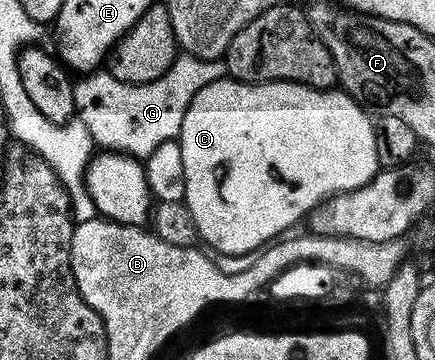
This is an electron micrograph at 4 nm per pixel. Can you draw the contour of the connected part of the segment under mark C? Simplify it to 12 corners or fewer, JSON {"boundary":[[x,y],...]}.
{"boundary":[[224,79],[177,138],[202,243],[241,256],[380,172],[339,87]]}

